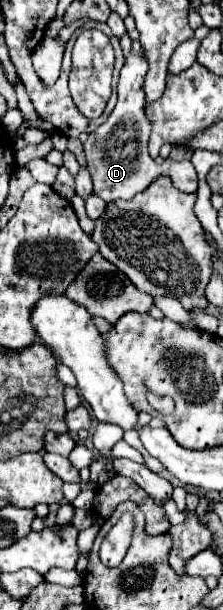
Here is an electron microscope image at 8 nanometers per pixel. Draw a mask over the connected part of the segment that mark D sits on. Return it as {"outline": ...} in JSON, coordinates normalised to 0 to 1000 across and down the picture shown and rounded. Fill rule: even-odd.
{"outline":[[[583,84],[583,90],[565,90],[556,110],[547,110],[538,130],[529,130],[529,169],[520,169],[502,189],[475,195],[475,202],[448,205],[448,211],[430,211],[422,218],[404,218],[404,225],[395,225],[404,234],[377,234],[386,274],[422,297],[422,316],[439,323],[457,323],[466,330],[592,326],[610,316],[646,313],[646,307],[664,307],[664,300],[682,293],[700,293],[700,287],[726,287],[726,284],[762,287],[771,300],[807,313],[834,313],[834,316],[888,313],[888,290],[879,290],[879,280],[852,264],[843,267],[798,264],[798,267],[780,267],[780,280],[744,280],[744,270],[700,270],[691,261],[664,254],[673,202],[646,189],[646,146],[637,146],[655,113],[664,113],[664,103],[655,103],[646,87],[610,90],[601,84]],[[601,238],[619,241],[619,251],[592,261],[601,251],[583,251],[583,248]],[[834,293],[843,293],[843,307],[834,307]]]}

